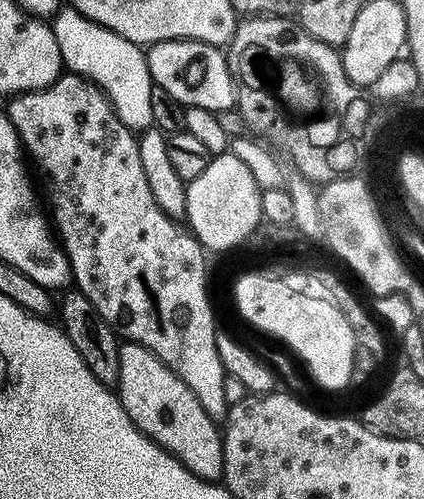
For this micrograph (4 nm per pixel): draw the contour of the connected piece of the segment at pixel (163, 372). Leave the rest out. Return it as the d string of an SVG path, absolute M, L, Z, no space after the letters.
M129 341L121 344L120 354L118 355L118 379L115 383L118 390L118 396L126 415L136 426L147 435L156 445L161 445L164 450L172 457L185 465L190 472L198 475L203 481L213 483L219 482L224 476L222 471L222 455L224 454L224 439L221 426L210 415L206 415L206 407L198 403L198 395L174 375L174 371L154 351L142 347L138 343Z

